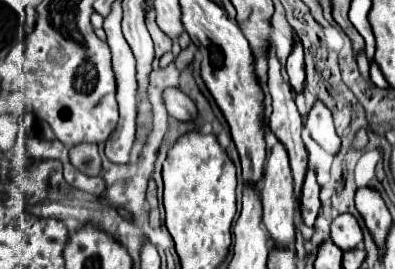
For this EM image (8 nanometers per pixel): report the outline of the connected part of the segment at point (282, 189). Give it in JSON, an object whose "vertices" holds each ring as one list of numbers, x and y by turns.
{"vertices":[[277,141,269,153,267,153,267,163,265,163,265,173,263,173,263,191,261,191,261,201,263,201,263,223,269,231,269,237,277,245,293,245,295,239,295,195,293,195,293,177,291,177,291,167,289,167,289,155,285,153,285,147,281,141]]}

